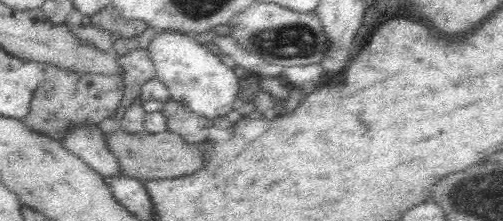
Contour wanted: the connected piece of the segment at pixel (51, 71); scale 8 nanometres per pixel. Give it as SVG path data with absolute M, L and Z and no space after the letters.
M41 63L43 78L30 104L29 114L22 118L27 128L63 140L71 130L87 126L93 129L105 118L119 112L125 96L124 76L121 73L73 71L55 63Z

